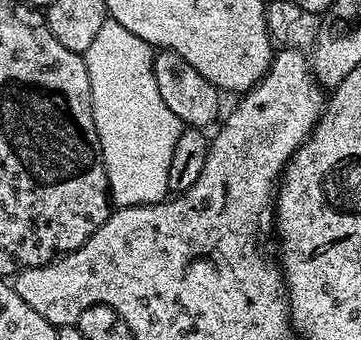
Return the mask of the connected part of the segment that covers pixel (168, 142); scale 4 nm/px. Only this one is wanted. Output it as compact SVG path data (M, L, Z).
M107 20L106 28L100 31L96 39L92 39L88 64L92 115L96 123L98 142L102 148L102 162L106 165L110 200L118 207L153 205L156 199L167 196L165 181L168 179L168 167L172 163L172 151L176 151L176 139L180 139L184 123L180 118L172 117L164 102L158 100L152 47L139 37L131 37L129 31L120 27L120 23Z

